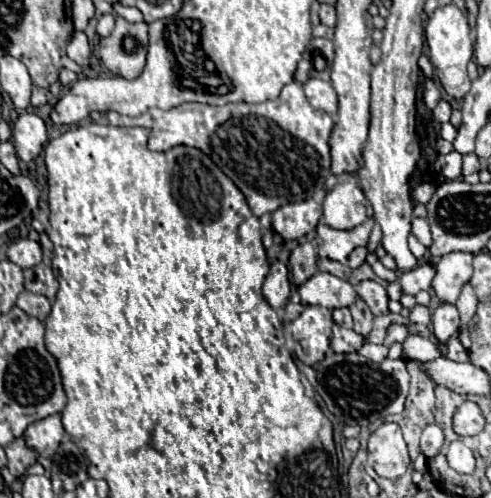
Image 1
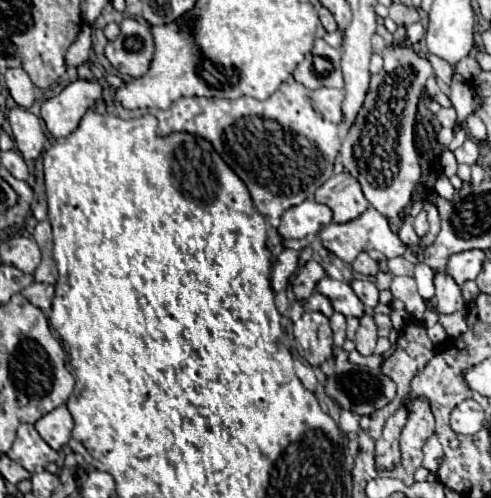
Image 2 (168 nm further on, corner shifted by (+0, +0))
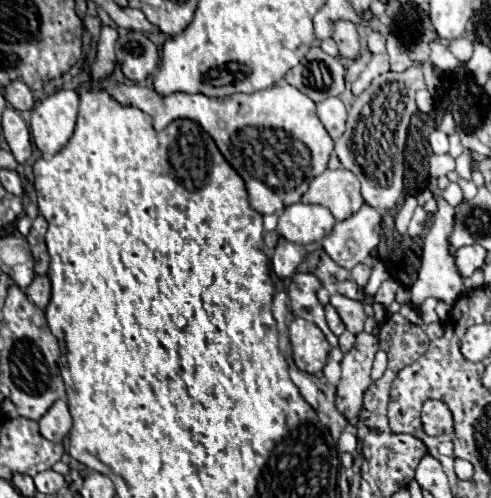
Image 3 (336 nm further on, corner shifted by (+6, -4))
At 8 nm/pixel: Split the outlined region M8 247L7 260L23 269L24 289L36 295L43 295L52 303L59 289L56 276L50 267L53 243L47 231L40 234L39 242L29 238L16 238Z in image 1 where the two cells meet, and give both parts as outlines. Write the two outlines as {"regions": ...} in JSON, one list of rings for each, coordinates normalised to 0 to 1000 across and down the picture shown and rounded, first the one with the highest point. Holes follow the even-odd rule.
{"regions":[[[[96,464],[81,470],[79,492],[88,506],[88,520],[71,536],[47,540],[49,580],[73,592],[88,592],[106,608],[114,602],[116,584],[120,580],[114,554],[102,536],[106,524],[108,488],[102,484]]],[[[33,478],[31,482],[33,488],[16,496],[16,512],[10,512],[14,522],[45,540],[71,536],[86,524],[88,506],[79,486],[59,478]]]]}

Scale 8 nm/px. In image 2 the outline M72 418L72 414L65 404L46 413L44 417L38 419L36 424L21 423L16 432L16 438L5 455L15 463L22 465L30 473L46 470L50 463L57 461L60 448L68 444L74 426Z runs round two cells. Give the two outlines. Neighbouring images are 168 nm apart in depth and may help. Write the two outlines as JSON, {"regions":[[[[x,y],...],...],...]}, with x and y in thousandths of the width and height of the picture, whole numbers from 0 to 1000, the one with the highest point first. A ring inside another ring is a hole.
{"regions":[[[[136,813],[114,817],[102,829],[94,829],[90,837],[77,841],[71,851],[73,865],[81,878],[106,898],[106,902],[122,904],[128,894],[138,892],[145,878],[147,859],[151,855],[147,831]]],[[[43,849],[33,880],[10,914],[69,952],[94,944],[102,930],[116,926],[118,908],[81,878],[71,851]]]]}

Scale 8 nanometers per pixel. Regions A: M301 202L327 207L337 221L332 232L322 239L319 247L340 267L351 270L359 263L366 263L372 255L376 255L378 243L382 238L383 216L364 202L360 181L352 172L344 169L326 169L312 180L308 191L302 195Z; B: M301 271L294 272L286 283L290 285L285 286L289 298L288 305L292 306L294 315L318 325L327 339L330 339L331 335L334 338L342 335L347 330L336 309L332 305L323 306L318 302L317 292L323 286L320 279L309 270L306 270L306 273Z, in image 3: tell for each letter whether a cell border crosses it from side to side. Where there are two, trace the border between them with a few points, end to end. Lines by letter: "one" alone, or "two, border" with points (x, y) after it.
A: two, border (364, 202), (357, 211), (337, 221)
B: two, border (324, 306), (324, 317), (331, 334)

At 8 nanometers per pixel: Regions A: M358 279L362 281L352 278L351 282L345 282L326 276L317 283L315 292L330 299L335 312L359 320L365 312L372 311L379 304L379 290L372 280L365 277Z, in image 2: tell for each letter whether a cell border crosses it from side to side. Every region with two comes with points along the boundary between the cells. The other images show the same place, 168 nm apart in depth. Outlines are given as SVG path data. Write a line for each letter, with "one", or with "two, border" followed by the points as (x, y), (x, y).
A: two, border (350, 282), (349, 285), (353, 292), (368, 310)

